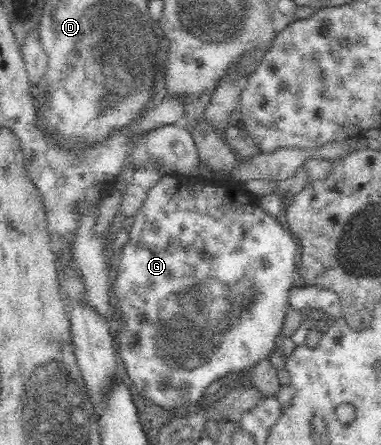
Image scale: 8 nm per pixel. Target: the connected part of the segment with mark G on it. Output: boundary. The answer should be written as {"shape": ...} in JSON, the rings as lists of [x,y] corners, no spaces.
{"shape":[[[167,174],[159,185],[155,185],[147,196],[147,201],[135,216],[135,222],[130,227],[130,237],[123,243],[124,250],[117,269],[118,279],[114,285],[114,299],[124,322],[124,328],[118,333],[120,338],[121,358],[127,366],[128,375],[133,385],[147,398],[162,406],[169,413],[175,407],[189,407],[197,402],[207,386],[225,376],[243,368],[250,368],[265,357],[270,357],[274,346],[279,343],[282,335],[283,319],[290,307],[288,301],[291,291],[297,286],[297,256],[299,243],[294,236],[275,217],[255,205],[251,194],[247,192],[239,180],[229,178],[200,178],[191,174]]]}

